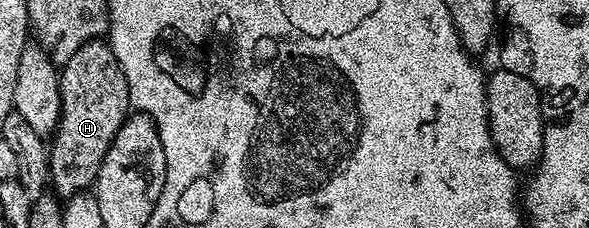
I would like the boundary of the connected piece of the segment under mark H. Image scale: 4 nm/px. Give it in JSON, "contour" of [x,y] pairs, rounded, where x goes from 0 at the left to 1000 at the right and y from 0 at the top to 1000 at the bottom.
{"contour":[[[160,171],[153,189],[136,197],[136,215],[129,215],[129,232],[122,232],[122,250],[115,250],[115,268],[104,281],[98,373],[105,478],[98,544],[81,627],[85,706],[81,803],[93,860],[117,864],[158,825],[177,671],[183,671],[197,583],[207,557],[209,531],[222,500],[224,474],[214,325],[204,303],[185,184],[173,171]]]}

